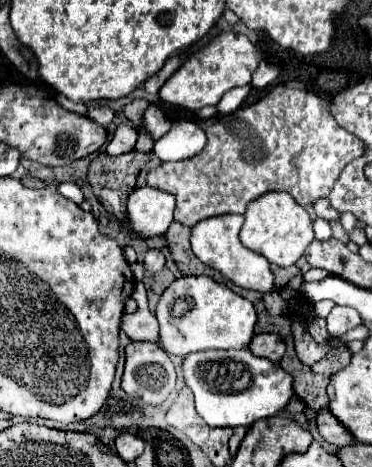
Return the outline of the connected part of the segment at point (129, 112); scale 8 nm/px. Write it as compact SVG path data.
M133 99L131 103L127 103L123 107L123 113L125 113L127 119L137 119L137 123L139 123L139 119L143 117L143 111L147 109L147 105L149 105L149 101L145 101L145 99Z

